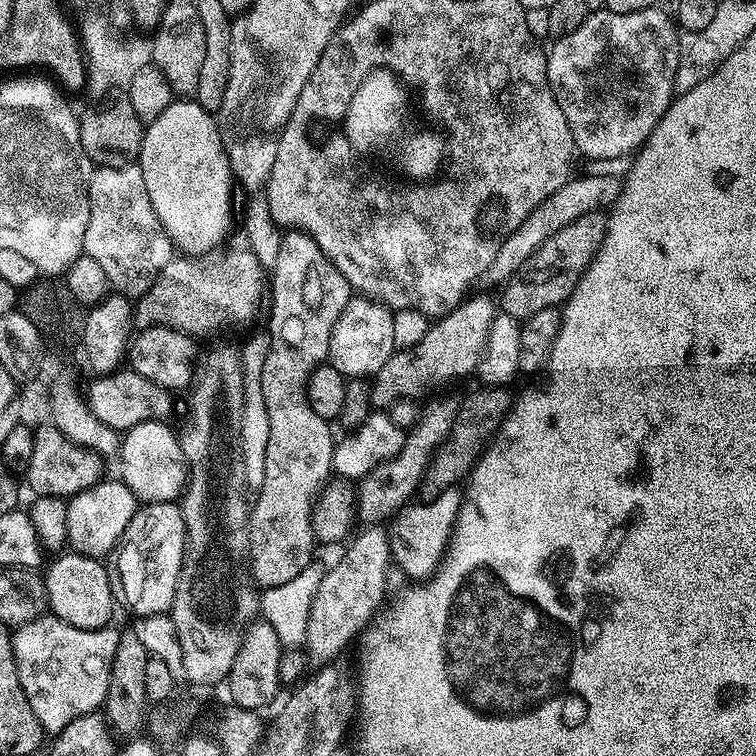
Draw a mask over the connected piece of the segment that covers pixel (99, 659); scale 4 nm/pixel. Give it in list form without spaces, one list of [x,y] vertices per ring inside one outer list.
[[[45,614],[13,631],[12,645],[18,678],[22,682],[22,690],[26,690],[30,710],[34,710],[34,718],[38,718],[45,733],[61,732],[78,718],[93,715],[103,705],[107,682],[110,680],[111,663],[114,662],[115,651],[118,650],[120,632],[114,628],[79,628],[62,622],[57,616]]]

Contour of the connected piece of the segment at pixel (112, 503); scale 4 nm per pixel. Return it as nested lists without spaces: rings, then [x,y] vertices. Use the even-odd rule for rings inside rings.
[[[120,478],[101,479],[99,484],[82,490],[68,500],[66,530],[71,551],[84,556],[104,558],[120,543],[120,535],[126,530],[130,518],[134,518],[138,507],[136,496]]]

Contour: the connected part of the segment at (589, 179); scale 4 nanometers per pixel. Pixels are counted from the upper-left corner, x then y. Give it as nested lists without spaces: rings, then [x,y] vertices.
[[[590,173],[583,174],[580,178],[570,178],[563,184],[562,189],[556,190],[555,194],[533,210],[526,221],[515,231],[509,233],[499,243],[496,252],[496,260],[491,264],[488,278],[494,282],[507,281],[509,276],[516,273],[527,262],[531,254],[546,239],[553,237],[563,227],[577,221],[582,215],[597,212],[612,207],[623,190],[623,179],[614,176],[596,176]]]

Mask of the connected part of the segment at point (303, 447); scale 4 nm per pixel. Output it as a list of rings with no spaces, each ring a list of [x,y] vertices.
[[[299,230],[289,231],[281,239],[277,262],[271,268],[270,276],[272,313],[268,316],[266,329],[269,353],[262,367],[262,395],[270,422],[270,438],[266,445],[265,477],[248,514],[248,558],[252,578],[261,589],[295,582],[302,570],[313,563],[312,551],[318,548],[312,529],[312,507],[330,479],[334,435],[328,429],[331,428],[329,421],[318,418],[318,414],[310,410],[308,383],[316,369],[327,361],[334,326],[354,295],[346,278],[325,259],[313,240]]]

